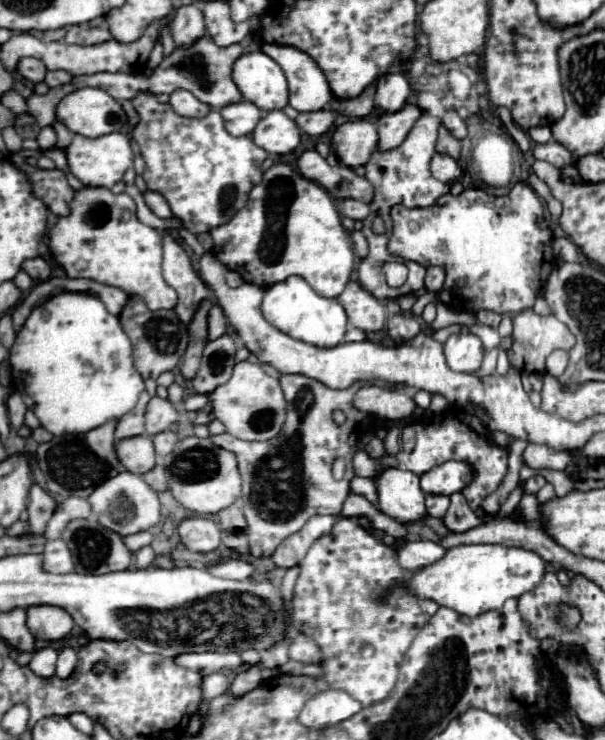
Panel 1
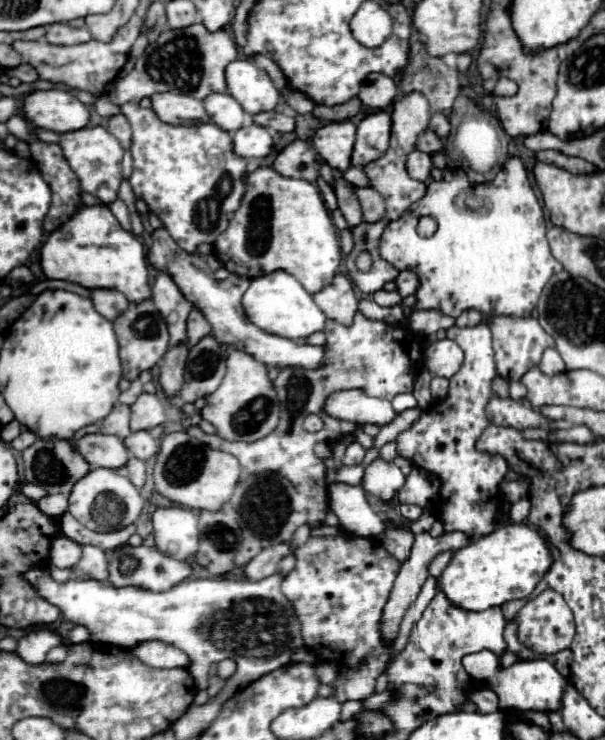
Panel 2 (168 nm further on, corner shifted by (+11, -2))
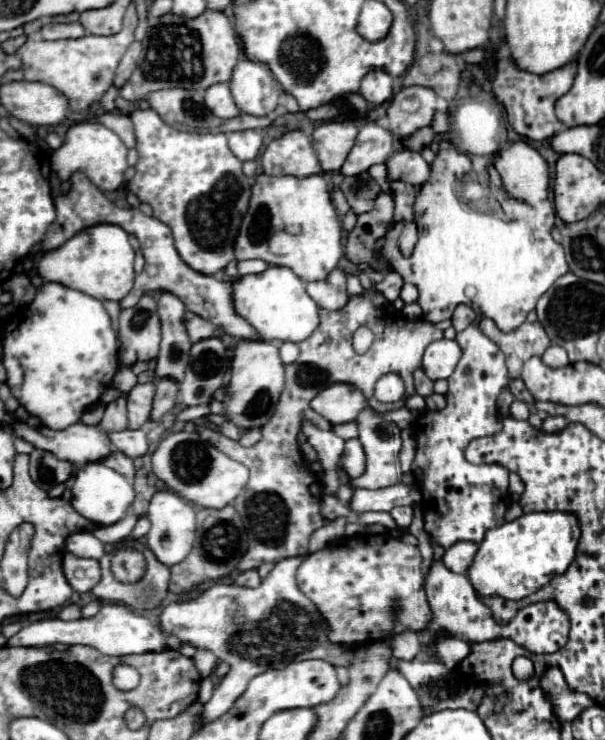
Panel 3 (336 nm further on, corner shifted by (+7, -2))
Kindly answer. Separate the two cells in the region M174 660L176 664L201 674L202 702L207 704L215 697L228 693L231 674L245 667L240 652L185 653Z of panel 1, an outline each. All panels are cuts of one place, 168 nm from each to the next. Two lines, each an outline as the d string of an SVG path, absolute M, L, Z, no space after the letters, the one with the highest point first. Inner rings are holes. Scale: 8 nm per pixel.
M240 652L185 653L179 654L174 660L176 664L192 669L201 676L211 675L218 671L228 671L233 674L245 667Z
M218 671L211 675L202 676L202 702L210 703L215 697L228 693L232 681L231 673Z

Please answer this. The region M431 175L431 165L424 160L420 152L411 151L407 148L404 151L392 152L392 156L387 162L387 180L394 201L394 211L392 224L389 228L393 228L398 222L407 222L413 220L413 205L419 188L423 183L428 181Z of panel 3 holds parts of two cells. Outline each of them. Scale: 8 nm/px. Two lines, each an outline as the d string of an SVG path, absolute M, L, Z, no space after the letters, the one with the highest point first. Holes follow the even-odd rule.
M404 151L392 152L387 162L387 180L400 180L421 188L431 175L431 165L424 160L420 152Z
M400 180L389 181L389 187L394 201L393 220L389 228L393 228L398 222L413 220L413 205L419 190L415 185Z

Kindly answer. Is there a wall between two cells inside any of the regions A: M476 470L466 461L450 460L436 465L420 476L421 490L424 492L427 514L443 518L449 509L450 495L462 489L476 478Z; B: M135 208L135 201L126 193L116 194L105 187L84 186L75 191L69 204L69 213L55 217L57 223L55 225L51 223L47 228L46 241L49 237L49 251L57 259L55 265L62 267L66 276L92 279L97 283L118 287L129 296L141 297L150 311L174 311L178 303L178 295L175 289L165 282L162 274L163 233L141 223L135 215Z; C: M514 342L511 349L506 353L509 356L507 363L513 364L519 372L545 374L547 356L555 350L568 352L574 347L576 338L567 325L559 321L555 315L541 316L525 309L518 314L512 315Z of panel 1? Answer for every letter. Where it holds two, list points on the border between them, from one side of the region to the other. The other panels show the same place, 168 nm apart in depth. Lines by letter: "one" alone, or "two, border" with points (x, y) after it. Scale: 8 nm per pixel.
A: two, border (424, 494), (426, 492), (433, 492), (449, 496)
B: one
C: one

